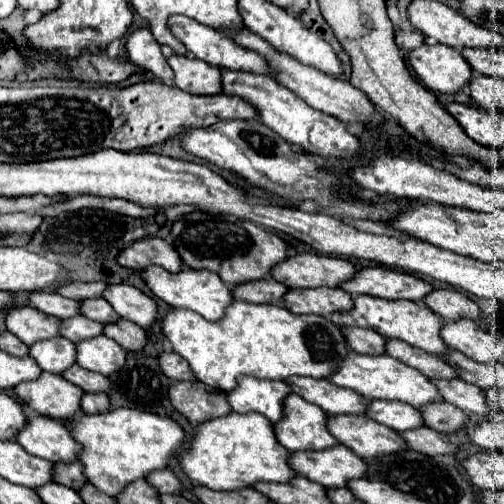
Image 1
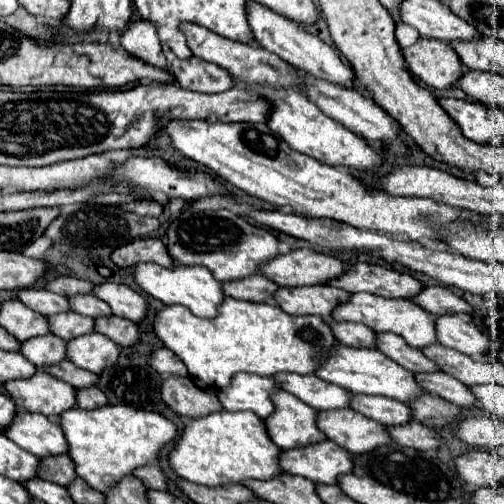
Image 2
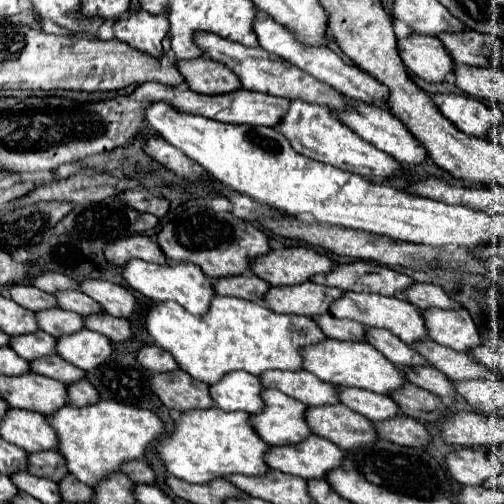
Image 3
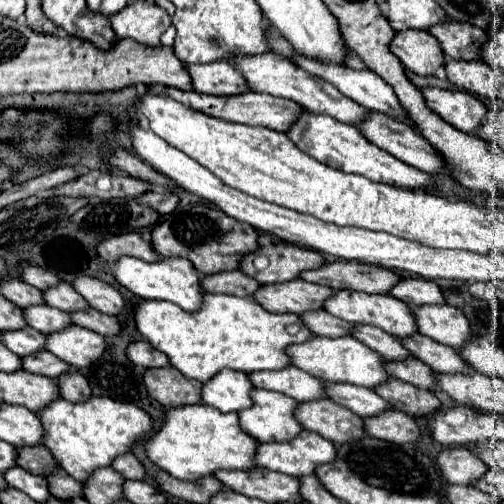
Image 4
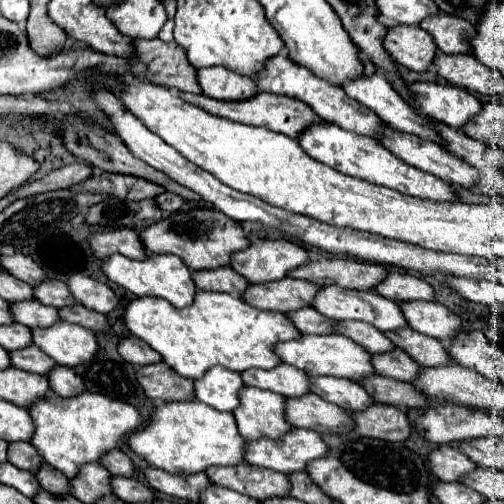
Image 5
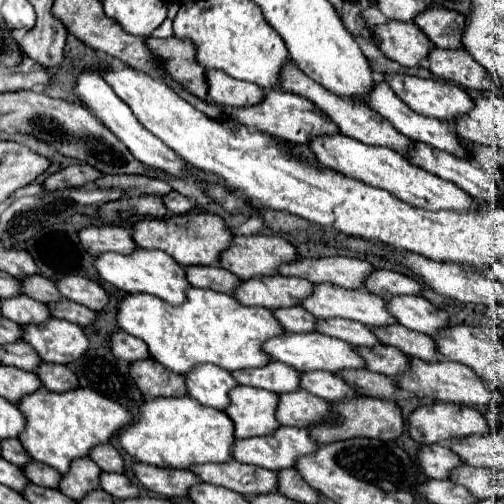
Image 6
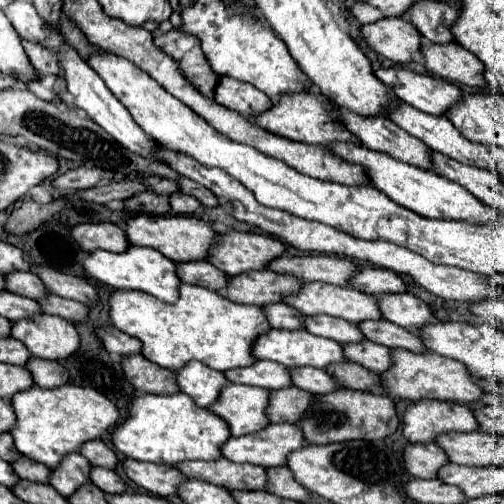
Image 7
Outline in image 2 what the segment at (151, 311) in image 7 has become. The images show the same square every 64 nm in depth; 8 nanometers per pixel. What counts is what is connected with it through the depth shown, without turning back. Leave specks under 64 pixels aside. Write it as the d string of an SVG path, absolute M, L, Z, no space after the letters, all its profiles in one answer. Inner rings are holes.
M224 298L218 316L212 320L192 316L192 312L188 312L184 306L166 306L154 318L154 332L164 342L164 346L186 364L192 378L218 390L226 388L232 382L232 376L238 372L250 372L258 376L276 376L280 372L316 374L318 364L324 364L328 354L332 354L338 346L332 328L320 316L292 316L278 306L242 302L236 298Z

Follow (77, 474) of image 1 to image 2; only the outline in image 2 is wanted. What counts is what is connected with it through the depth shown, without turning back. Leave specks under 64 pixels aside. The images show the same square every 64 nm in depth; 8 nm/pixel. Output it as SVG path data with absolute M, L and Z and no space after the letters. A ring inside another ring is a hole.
M52 456L52 458L40 460L40 478L68 486L70 480L76 480L78 476L70 456Z

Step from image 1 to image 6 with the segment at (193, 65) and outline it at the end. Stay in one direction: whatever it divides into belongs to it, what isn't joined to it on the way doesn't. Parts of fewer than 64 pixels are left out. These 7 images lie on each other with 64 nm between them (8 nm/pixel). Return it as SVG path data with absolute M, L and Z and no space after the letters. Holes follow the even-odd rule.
M206 70L208 98L222 106L254 106L264 98L260 86L236 80L220 70Z

